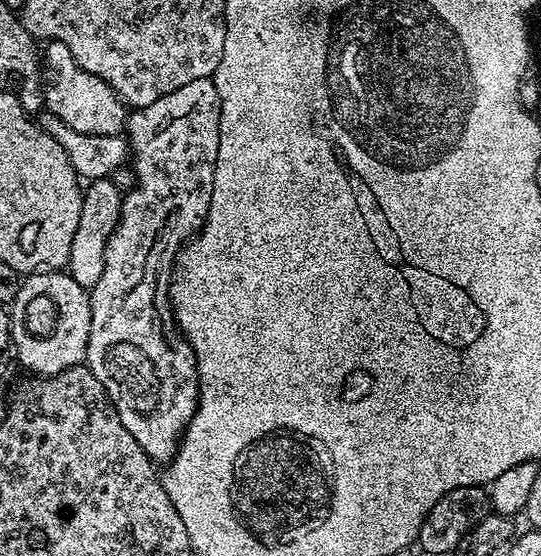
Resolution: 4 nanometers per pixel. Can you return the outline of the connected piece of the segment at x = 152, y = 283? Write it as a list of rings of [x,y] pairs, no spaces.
[[[215,79],[195,80],[186,82],[186,86],[178,86],[165,96],[157,95],[156,100],[149,102],[145,108],[140,108],[136,113],[134,111],[127,117],[126,139],[130,153],[130,167],[136,171],[136,188],[132,188],[123,193],[124,201],[120,207],[120,220],[116,223],[116,229],[110,234],[106,254],[104,255],[104,265],[102,266],[102,278],[90,290],[90,338],[86,346],[84,355],[86,366],[102,382],[102,386],[108,395],[108,401],[112,403],[112,409],[118,414],[122,426],[134,434],[138,446],[147,454],[153,462],[171,461],[177,447],[178,441],[184,434],[185,428],[192,421],[192,415],[195,414],[200,403],[200,376],[196,373],[196,356],[192,352],[191,346],[183,339],[168,341],[168,335],[174,332],[173,325],[166,315],[166,300],[160,297],[160,291],[165,291],[165,277],[169,275],[170,269],[175,265],[178,251],[183,249],[195,237],[196,233],[204,226],[204,219],[208,217],[210,210],[210,198],[214,194],[214,170],[218,162],[218,142],[220,141],[220,99],[216,89]]]

